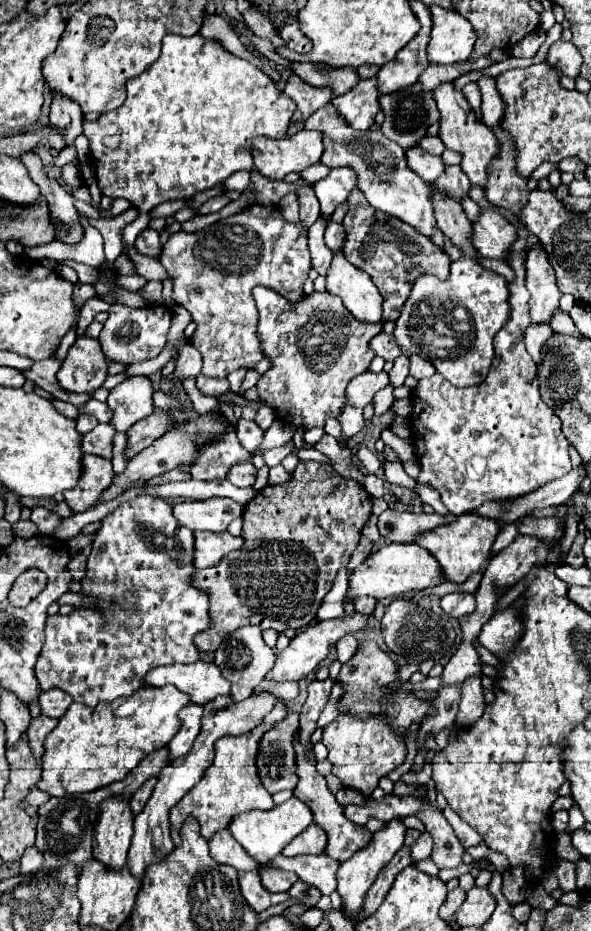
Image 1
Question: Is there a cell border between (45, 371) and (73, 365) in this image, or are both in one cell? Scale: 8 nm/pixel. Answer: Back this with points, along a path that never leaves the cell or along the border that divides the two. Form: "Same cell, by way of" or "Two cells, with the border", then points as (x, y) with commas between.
Two cells, with the border (60, 364), (60, 369), (56, 374), (56, 380), (59, 382), (59, 385), (65, 391), (76, 394), (88, 394), (91, 397)

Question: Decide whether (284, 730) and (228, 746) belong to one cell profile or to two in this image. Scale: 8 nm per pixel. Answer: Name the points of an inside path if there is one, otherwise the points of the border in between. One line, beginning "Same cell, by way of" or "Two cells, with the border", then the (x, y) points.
Two cells, with the border (273, 796), (264, 788), (263, 782), (260, 780), (256, 768), (256, 754), (258, 753), (260, 738), (279, 721), (282, 721), (288, 712)

